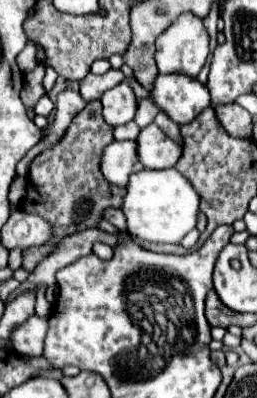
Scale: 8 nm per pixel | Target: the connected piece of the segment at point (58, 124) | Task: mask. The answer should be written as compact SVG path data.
M63 91L58 95L57 99L57 113L55 116L55 121L51 127L45 127L45 137L41 139L41 143L37 147L33 147L23 159L21 163L17 165L17 175L21 177L27 177L27 169L29 169L29 163L33 161L33 157L37 153L41 153L43 149L51 147L53 143L57 143L57 139L61 137L61 133L67 129L67 125L73 121L75 113L79 113L83 107L87 105L87 101L83 101L81 93L79 91Z

